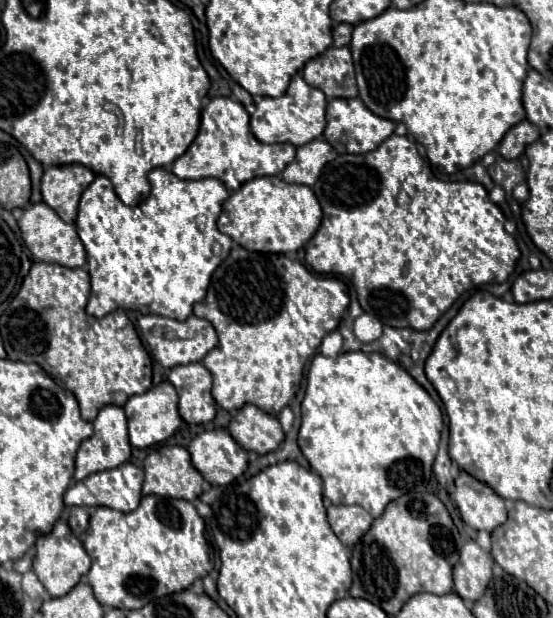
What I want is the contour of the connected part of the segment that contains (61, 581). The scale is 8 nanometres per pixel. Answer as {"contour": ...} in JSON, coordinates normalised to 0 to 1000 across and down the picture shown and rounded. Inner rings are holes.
{"contour":[[[108,840],[98,856],[65,875],[65,901],[61,901],[61,927],[69,930],[72,943],[94,966],[119,963],[156,927],[163,924],[163,901],[148,879],[134,869],[123,846]]]}

